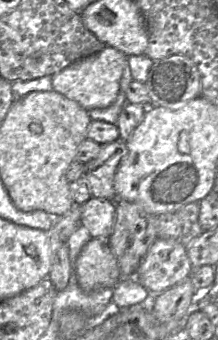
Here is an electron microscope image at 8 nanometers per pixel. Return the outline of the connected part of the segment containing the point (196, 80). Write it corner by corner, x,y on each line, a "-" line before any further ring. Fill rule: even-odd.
171,55
153,62
146,79
149,105
178,108
201,95
200,73
192,59
184,55

